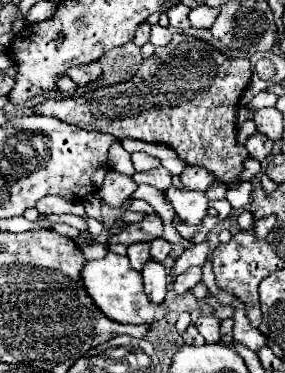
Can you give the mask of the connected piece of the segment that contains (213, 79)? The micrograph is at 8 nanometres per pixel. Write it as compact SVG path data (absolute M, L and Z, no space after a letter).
M174 34L170 44L156 48L156 52L140 64L138 72L130 80L86 90L80 96L46 98L42 104L36 104L32 112L60 118L84 130L108 132L118 140L134 138L142 142L156 142L170 146L178 154L178 158L184 160L188 166L200 166L208 170L216 180L228 184L240 178L240 172L244 170L244 160L248 158L246 148L240 146L236 140L236 116L240 108L240 98L248 88L250 78L252 78L250 58L246 56L232 58L212 48L208 42L198 40L190 34Z

